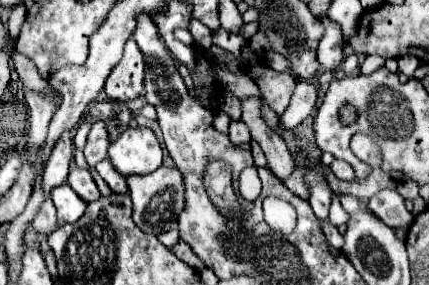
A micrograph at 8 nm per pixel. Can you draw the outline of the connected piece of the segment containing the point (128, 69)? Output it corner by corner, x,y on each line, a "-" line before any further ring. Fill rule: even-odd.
128,39
124,45
122,61
112,69
104,83
108,99
130,101
142,95
144,91
144,57
134,39

